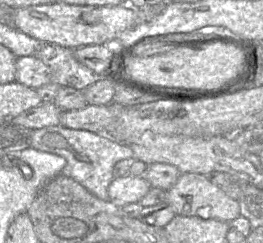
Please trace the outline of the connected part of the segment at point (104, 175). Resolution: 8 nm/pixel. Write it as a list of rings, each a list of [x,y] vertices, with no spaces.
[[[61,125],[31,129],[30,147],[64,157],[66,165],[61,173],[74,179],[102,200],[109,200],[108,187],[114,179],[114,164],[122,159],[135,159],[129,145],[116,142],[107,135],[100,135],[88,130],[71,129]]]

